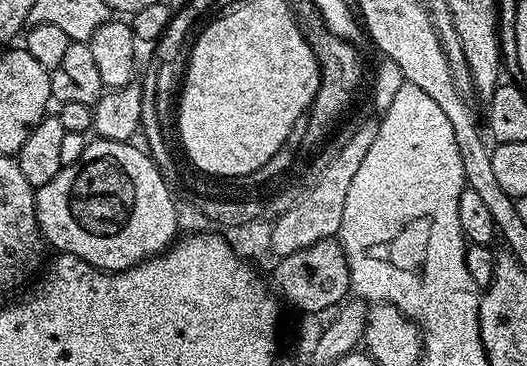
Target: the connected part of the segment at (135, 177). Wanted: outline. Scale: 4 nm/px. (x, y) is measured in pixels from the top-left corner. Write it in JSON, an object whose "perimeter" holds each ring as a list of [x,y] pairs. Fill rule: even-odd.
{"perimeter":[[[92,139],[92,144],[87,144],[79,152],[79,157],[75,161],[64,163],[63,168],[56,176],[49,178],[45,186],[35,189],[35,209],[37,210],[37,222],[43,235],[44,241],[51,244],[59,254],[76,256],[85,262],[89,262],[94,268],[100,268],[102,272],[124,272],[127,268],[137,266],[148,256],[157,256],[161,252],[166,252],[177,239],[180,231],[177,222],[177,210],[175,209],[176,197],[171,197],[171,188],[168,181],[157,170],[157,166],[147,155],[146,151],[138,143],[126,140],[101,140]]]}

